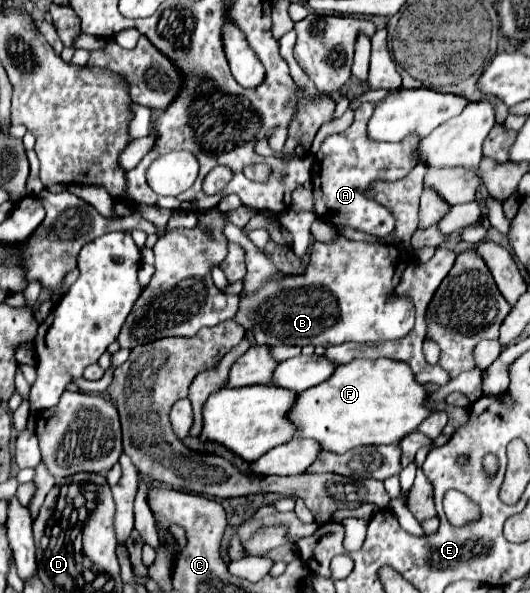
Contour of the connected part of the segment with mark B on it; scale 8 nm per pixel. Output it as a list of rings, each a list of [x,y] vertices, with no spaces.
[[[233,223],[225,225],[225,235],[231,243],[239,243],[245,249],[245,291],[257,291],[249,301],[241,301],[239,313],[235,321],[245,329],[253,331],[253,337],[259,345],[341,345],[345,341],[369,343],[369,341],[385,341],[385,339],[401,339],[407,335],[415,321],[415,305],[411,299],[397,295],[397,285],[403,273],[403,267],[409,265],[407,253],[401,253],[393,245],[379,245],[379,243],[363,243],[363,241],[349,241],[345,237],[337,239],[331,245],[313,241],[311,245],[311,261],[301,275],[287,275],[283,283],[267,283],[269,277],[277,271],[273,263],[263,255],[263,251],[253,245],[253,241]]]

